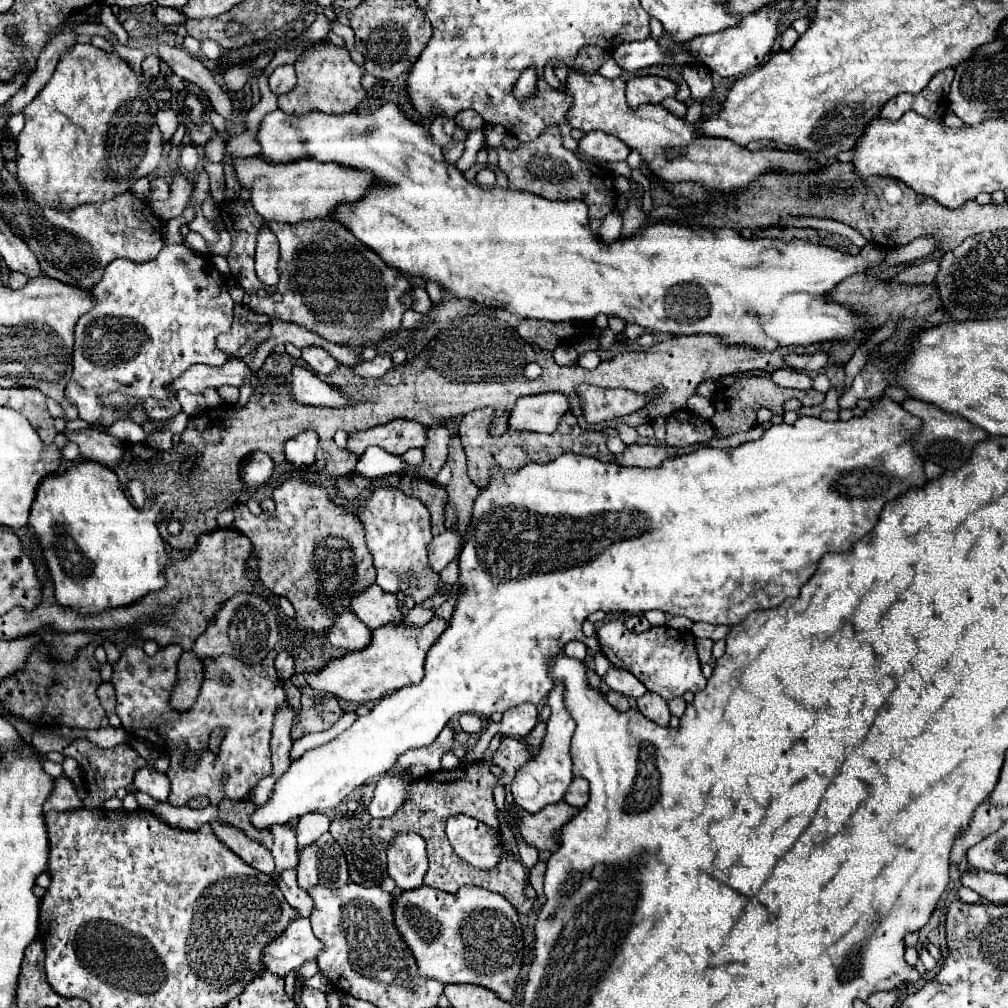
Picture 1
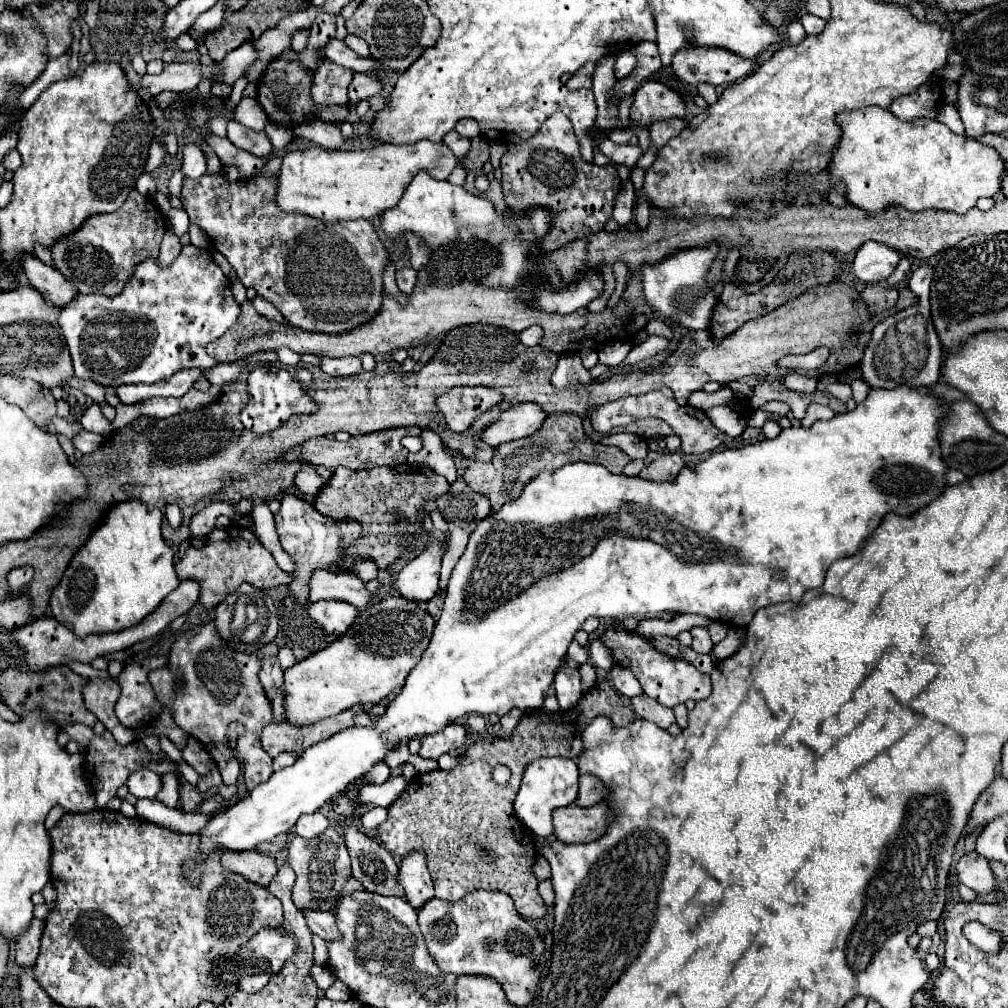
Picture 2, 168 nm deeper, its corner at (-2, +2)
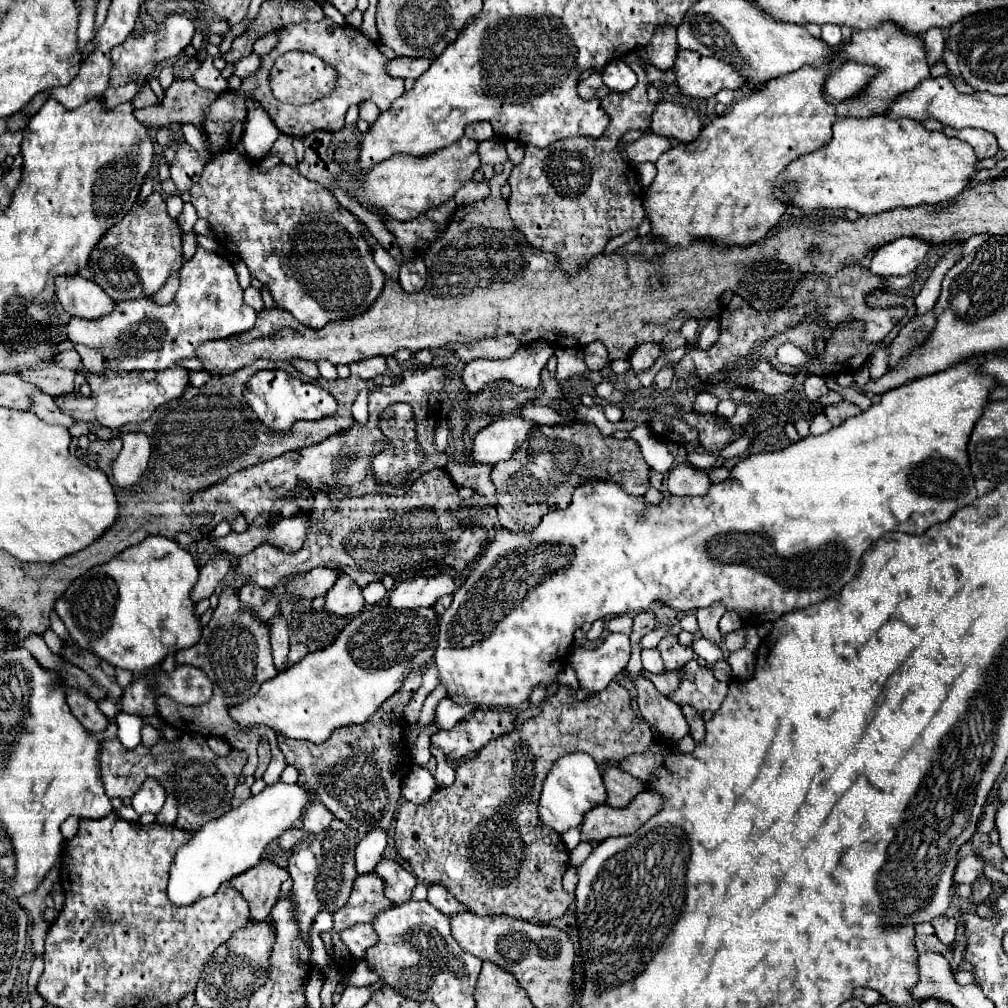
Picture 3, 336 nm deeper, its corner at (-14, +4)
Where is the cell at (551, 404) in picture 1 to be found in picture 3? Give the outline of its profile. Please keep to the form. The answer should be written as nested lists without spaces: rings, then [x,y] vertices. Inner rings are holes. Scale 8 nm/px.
[[[518,413],[496,419],[476,435],[472,451],[474,461],[496,465],[498,461],[510,459],[510,455],[524,443],[524,437],[532,427],[536,427],[536,423]]]

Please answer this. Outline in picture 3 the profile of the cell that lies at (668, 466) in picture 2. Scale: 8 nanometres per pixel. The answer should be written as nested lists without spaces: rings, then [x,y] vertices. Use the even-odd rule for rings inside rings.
[[[678,463],[668,471],[666,485],[672,495],[706,495],[710,477],[706,471],[696,469],[690,463]]]

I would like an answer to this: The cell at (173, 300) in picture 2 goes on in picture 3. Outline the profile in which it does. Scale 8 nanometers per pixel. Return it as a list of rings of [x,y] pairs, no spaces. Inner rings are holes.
[[[202,247],[196,249],[194,257],[184,263],[180,271],[180,289],[172,303],[158,305],[152,297],[140,297],[132,301],[116,303],[114,311],[104,315],[104,319],[76,319],[70,317],[66,325],[66,337],[72,343],[80,343],[92,349],[100,349],[110,369],[124,371],[164,371],[172,365],[178,365],[182,359],[196,357],[196,349],[210,339],[224,339],[238,333],[244,333],[254,327],[256,311],[242,301],[242,289],[238,285],[234,267],[230,261],[214,251]]]

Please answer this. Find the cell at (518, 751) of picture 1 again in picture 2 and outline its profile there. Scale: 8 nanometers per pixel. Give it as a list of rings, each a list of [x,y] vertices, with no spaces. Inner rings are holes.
[[[600,681],[568,711],[548,713],[534,709],[520,719],[508,739],[476,741],[464,751],[462,763],[454,769],[414,775],[408,789],[388,807],[388,819],[378,827],[384,847],[396,857],[406,857],[412,851],[424,853],[436,897],[442,901],[456,903],[476,889],[504,891],[514,899],[514,907],[522,919],[542,919],[548,907],[538,893],[538,879],[532,871],[538,855],[536,839],[516,817],[512,803],[526,765],[538,757],[576,759],[584,751],[582,733],[598,715],[608,717],[614,727],[626,727],[636,719],[634,711],[620,701],[618,693],[606,681]],[[498,763],[512,771],[508,785],[498,785],[492,779]]]

